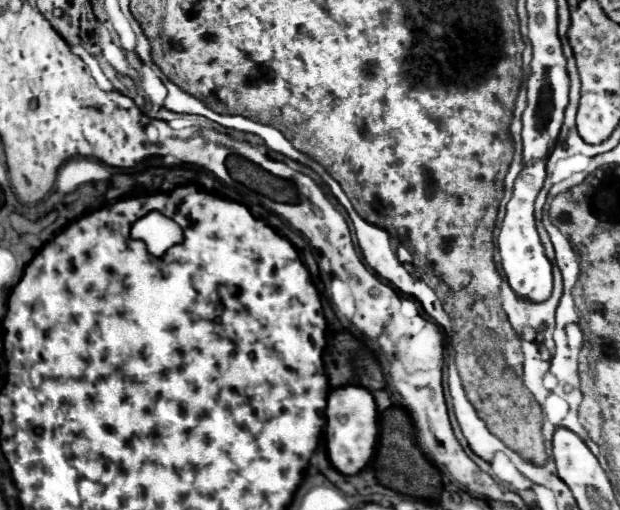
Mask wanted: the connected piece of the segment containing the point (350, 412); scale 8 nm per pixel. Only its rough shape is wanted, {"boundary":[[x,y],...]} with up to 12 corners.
{"boundary":[[363,386],[329,394],[327,452],[345,476],[375,454],[377,410]]}

